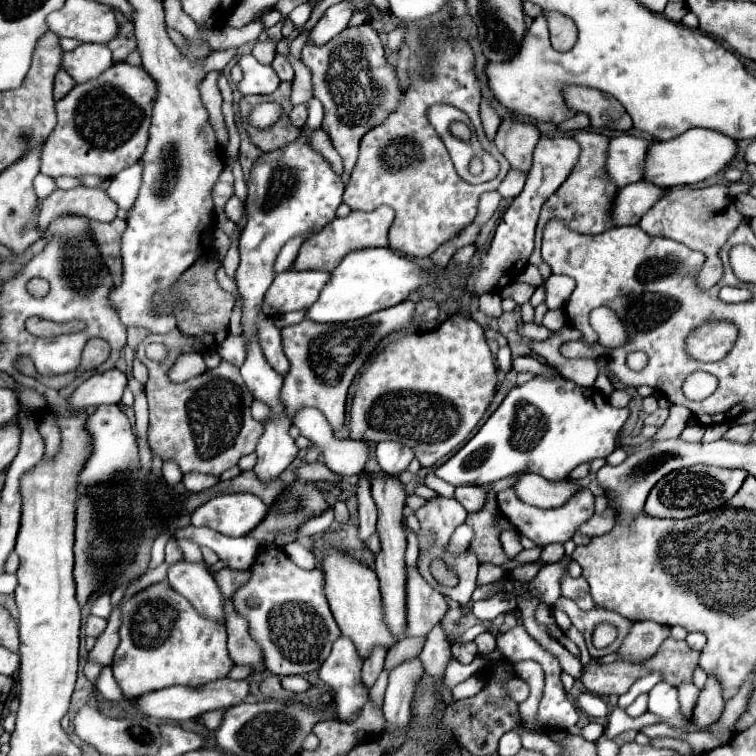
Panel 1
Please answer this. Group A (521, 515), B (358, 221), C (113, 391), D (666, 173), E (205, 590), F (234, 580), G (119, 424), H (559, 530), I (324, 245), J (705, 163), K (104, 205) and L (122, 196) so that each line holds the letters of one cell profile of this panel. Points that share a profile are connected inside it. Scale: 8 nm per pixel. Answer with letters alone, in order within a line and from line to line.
A H
B I
C
D J
E
F
G
K
L

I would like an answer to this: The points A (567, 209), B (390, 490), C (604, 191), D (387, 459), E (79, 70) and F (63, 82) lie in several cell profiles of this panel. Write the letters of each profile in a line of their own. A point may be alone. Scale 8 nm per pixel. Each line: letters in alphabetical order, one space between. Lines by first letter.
A C
B
D
E
F

